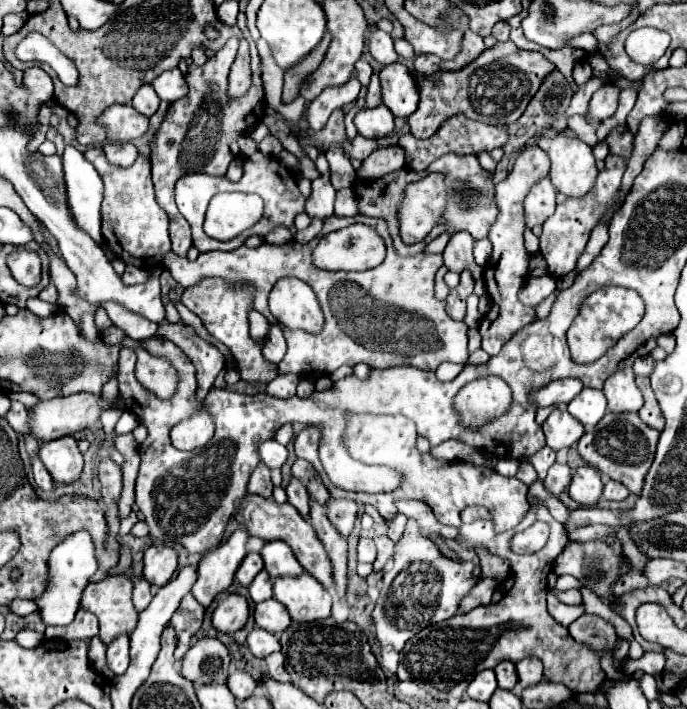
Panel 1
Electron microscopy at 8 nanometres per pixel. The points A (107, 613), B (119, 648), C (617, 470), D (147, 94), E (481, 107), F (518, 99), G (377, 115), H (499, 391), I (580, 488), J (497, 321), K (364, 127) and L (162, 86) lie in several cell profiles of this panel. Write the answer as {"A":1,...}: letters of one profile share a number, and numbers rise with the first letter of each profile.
{"A":1,"B":2,"C":3,"D":4,"E":5,"F":5,"G":6,"H":7,"I":8,"J":9,"K":6,"L":10}

